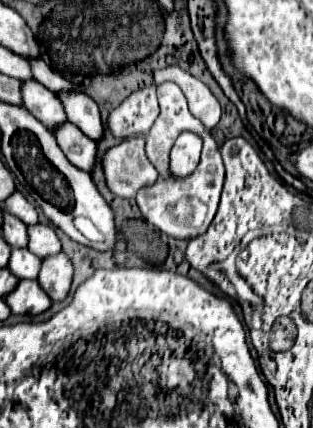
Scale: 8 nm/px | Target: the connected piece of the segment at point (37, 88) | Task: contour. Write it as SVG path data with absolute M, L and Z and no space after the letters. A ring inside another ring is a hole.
M27 81L21 85L21 89L23 89L25 109L33 117L37 117L47 129L55 129L67 123L67 117L63 113L63 103L53 91L39 85L39 81Z

